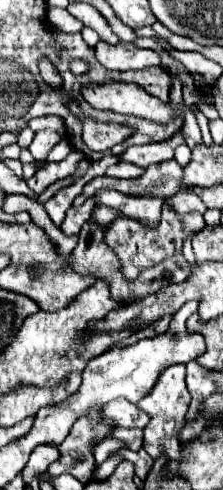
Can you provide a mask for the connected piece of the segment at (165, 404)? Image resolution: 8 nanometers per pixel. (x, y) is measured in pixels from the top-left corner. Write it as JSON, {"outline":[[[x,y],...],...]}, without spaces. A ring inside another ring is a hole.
{"outline":[[[184,364],[168,366],[160,374],[160,378],[158,378],[156,386],[150,390],[150,394],[146,394],[146,398],[142,398],[138,402],[138,408],[146,410],[150,414],[150,422],[144,428],[144,450],[152,458],[158,458],[158,456],[166,456],[170,460],[180,460],[182,458],[182,454],[180,454],[182,446],[180,446],[178,432],[186,422],[186,412],[188,412],[188,404],[190,404],[190,392],[186,388],[184,374],[186,374]]]}

